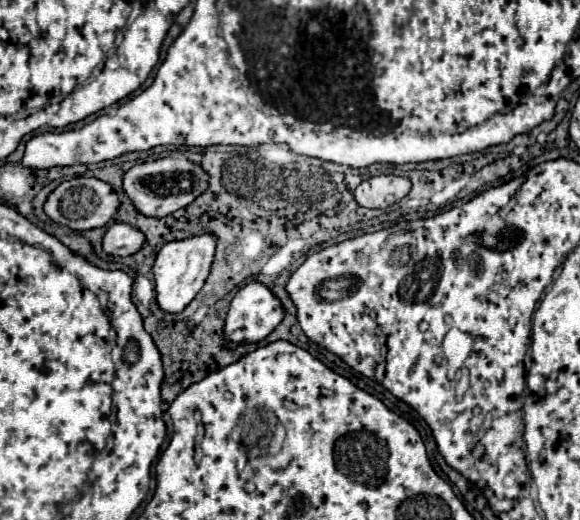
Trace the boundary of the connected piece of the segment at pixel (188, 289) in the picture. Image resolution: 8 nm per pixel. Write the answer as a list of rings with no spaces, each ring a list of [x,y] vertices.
[[[200,234],[194,238],[168,242],[160,248],[154,262],[154,280],[156,280],[156,302],[164,312],[182,312],[194,300],[194,296],[200,292],[210,274],[216,244],[218,238],[214,238],[214,234]]]

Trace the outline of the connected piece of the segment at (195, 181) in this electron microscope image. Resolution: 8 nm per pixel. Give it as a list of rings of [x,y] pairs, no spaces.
[[[168,156],[154,162],[142,162],[124,174],[124,190],[134,200],[134,206],[144,216],[156,216],[156,218],[186,208],[190,202],[194,202],[194,198],[198,198],[198,194],[204,194],[208,186],[210,186],[210,174],[202,166],[190,162],[184,156]]]

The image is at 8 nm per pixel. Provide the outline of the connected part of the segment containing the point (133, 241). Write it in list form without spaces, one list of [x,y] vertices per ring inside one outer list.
[[[112,224],[104,236],[104,252],[112,256],[130,256],[142,250],[146,236],[130,224]]]

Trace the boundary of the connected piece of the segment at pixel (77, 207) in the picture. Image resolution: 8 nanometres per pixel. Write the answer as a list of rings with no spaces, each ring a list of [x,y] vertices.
[[[78,176],[72,180],[62,182],[50,196],[48,202],[44,204],[44,212],[58,224],[64,224],[72,230],[90,230],[90,228],[100,228],[106,226],[114,214],[120,208],[118,194],[108,182],[102,182],[94,176]]]

